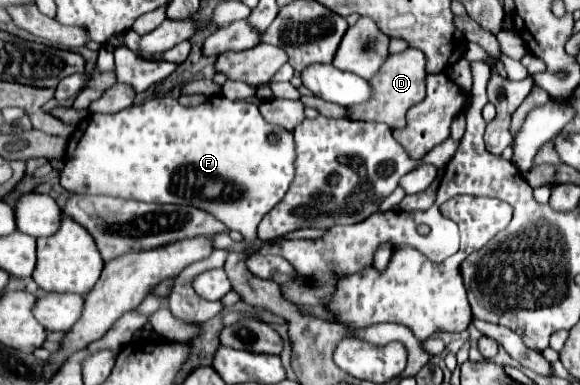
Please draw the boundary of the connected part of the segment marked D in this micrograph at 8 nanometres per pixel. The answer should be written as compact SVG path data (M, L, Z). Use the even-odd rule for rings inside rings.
M406 49L402 53L390 55L384 61L384 67L380 67L380 73L376 73L376 79L368 79L368 83L372 87L372 99L368 99L368 103L360 103L356 107L346 107L348 119L378 121L378 123L386 123L390 129L402 129L406 125L406 111L412 105L420 103L426 95L424 63L426 63L424 53L418 49Z

